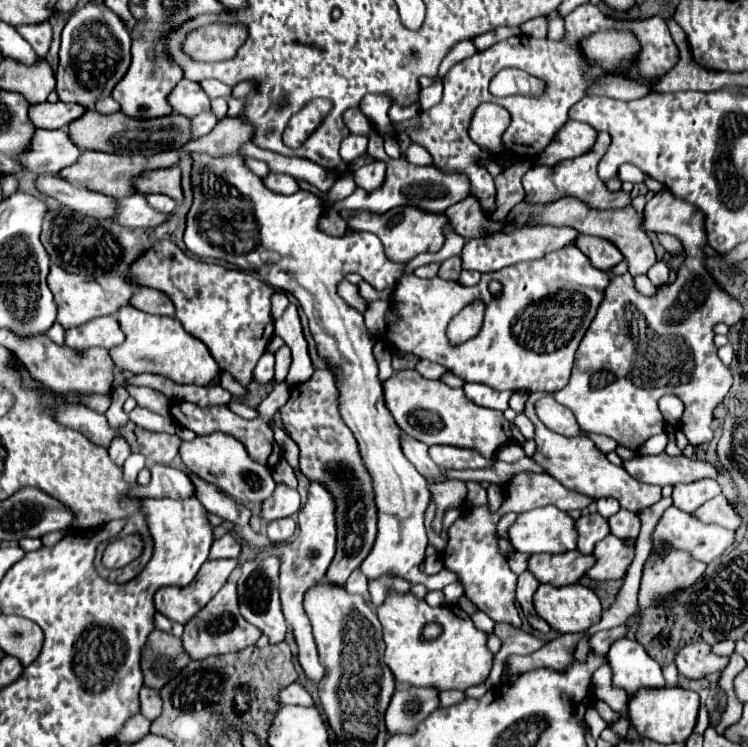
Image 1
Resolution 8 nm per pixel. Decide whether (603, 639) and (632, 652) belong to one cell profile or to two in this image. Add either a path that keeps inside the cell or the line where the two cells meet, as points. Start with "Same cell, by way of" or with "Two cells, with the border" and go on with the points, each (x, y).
Two cells, with the border (606, 656), (606, 654), (609, 652), (609, 647), (615, 641), (621, 640), (623, 637), (626, 637)

